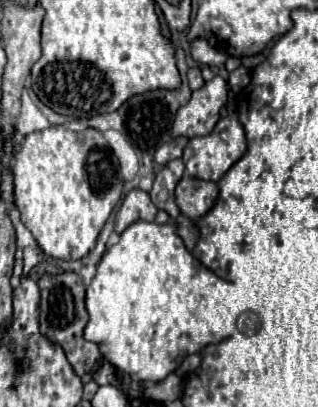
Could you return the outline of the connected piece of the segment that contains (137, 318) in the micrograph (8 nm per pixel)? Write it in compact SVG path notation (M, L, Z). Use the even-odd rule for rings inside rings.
M138 220L138 222L130 224L130 226L120 234L120 242L114 244L114 246L102 256L102 260L100 260L100 264L98 264L98 272L96 272L94 280L90 282L90 286L86 288L86 308L88 308L88 314L90 314L90 322L88 322L86 330L84 330L84 338L90 340L90 342L96 342L96 344L100 346L102 356L104 356L110 364L114 364L118 370L130 374L132 380L138 380L138 382L152 382L152 384L154 384L154 382L162 382L162 380L166 380L168 374L172 374L172 372L182 364L182 360L186 358L188 352L200 352L204 346L222 342L224 338L232 336L234 332L242 332L244 336L252 336L252 334L260 328L260 318L266 318L266 310L263 308L263 302L254 302L254 306L252 306L252 302L250 302L250 304L246 304L246 308L244 308L244 306L238 304L238 298L234 300L236 310L234 310L234 314L232 314L232 320L224 320L224 322L228 322L228 326L222 324L222 308L224 308L222 304L226 302L226 298L230 298L230 294L232 294L232 290L234 290L232 286L234 286L232 282L226 282L226 280L222 280L222 278L218 278L212 270L206 270L206 266L202 266L202 264L184 248L184 242L182 242L180 236L176 234L174 224L154 224L154 222L142 222L142 220Z

